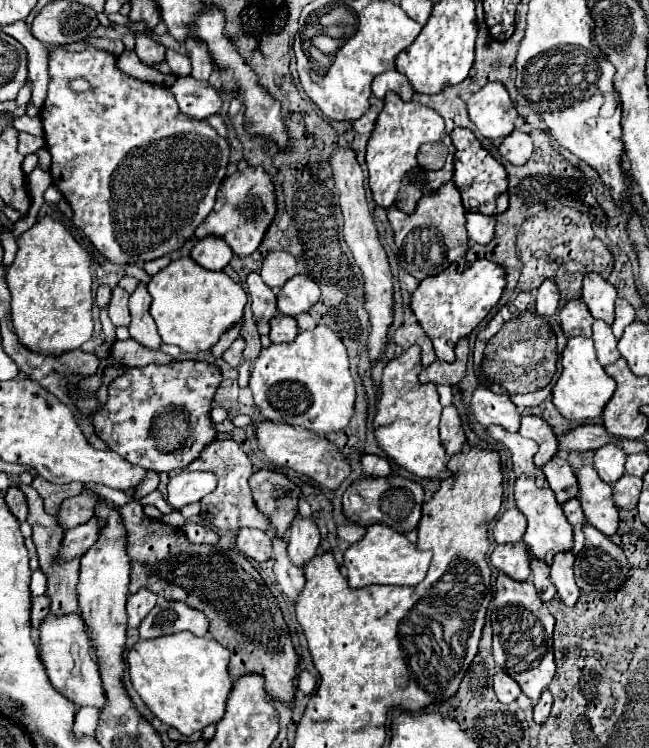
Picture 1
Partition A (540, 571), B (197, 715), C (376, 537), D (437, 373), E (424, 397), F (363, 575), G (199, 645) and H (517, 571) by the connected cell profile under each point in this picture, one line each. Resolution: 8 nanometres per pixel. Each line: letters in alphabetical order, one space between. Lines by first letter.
A
B G
C F
D
E
H

